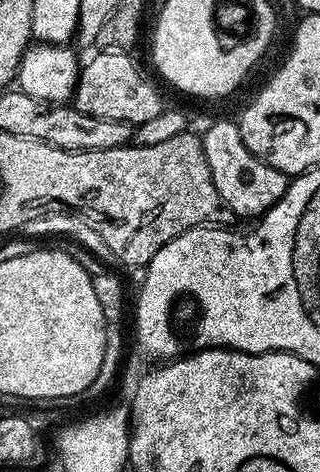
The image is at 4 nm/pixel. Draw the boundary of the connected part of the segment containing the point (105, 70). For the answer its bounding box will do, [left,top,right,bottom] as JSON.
[72,51,164,126]

